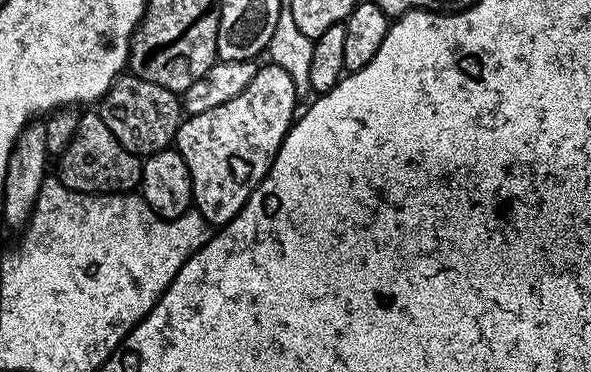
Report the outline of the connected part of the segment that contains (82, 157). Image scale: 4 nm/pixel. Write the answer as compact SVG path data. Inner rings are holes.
M96 112L81 113L78 132L74 132L74 140L70 140L63 154L59 155L58 162L60 183L83 194L126 194L135 191L140 184L141 159L114 140L114 132L106 128Z

